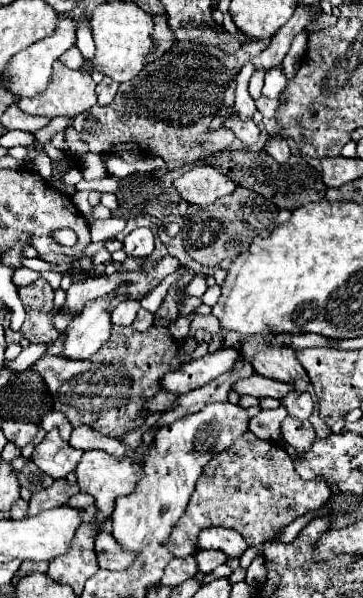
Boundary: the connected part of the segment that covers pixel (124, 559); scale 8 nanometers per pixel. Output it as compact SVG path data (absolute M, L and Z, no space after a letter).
M100 531L94 537L94 545L96 545L96 555L98 555L98 565L100 569L114 569L114 571L124 571L132 565L132 559L136 559L132 555L132 551L124 551L111 533Z

